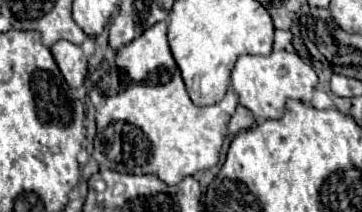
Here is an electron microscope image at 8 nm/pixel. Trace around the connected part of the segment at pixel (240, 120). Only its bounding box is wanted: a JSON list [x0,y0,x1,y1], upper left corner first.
[228,105,254,135]

